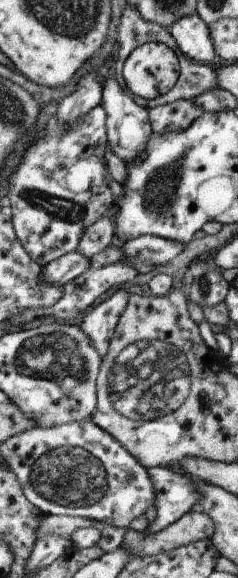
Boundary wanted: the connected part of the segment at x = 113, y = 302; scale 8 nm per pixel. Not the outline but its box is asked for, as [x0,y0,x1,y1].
[80,288,129,358]

